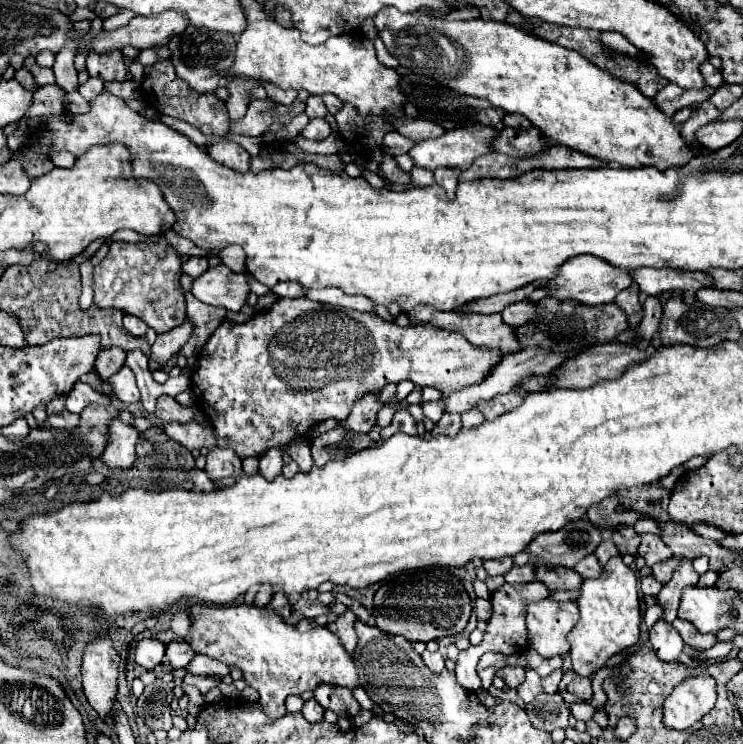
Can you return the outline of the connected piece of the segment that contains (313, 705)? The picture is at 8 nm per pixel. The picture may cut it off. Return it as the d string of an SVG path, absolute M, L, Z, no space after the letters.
M315 699L307 701L307 703L303 705L301 713L303 713L303 717L305 717L307 721L311 721L311 723L315 723L315 721L321 721L321 719L323 719L323 707L321 707Z

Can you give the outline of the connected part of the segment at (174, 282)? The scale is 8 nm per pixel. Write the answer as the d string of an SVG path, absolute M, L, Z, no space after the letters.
M165 239L149 243L111 243L107 257L95 265L95 305L113 307L127 315L135 315L157 333L167 333L179 327L187 317L183 289L179 285L179 273L179 253L171 245L167 245Z

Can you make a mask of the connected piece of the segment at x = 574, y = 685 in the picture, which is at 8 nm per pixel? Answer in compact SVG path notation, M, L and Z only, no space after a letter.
M577 675L569 685L567 691L573 693L575 697L579 697L581 701L591 701L593 691L591 691L591 679L583 679L581 675Z

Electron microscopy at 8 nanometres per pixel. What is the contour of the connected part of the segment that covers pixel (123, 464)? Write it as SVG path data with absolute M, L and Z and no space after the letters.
M115 417L107 425L107 447L103 451L103 461L109 467L127 469L135 461L135 445L139 443L137 427Z

